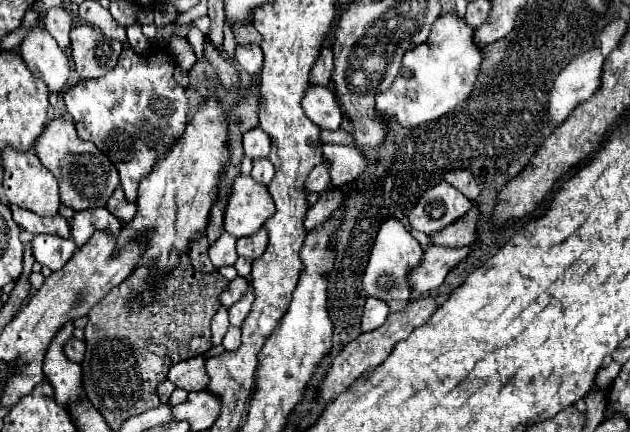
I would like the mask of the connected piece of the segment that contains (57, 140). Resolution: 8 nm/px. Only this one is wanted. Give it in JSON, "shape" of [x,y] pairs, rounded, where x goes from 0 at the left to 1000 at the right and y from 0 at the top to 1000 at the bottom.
{"shape":[[[86,275],[76,299],[57,326],[57,359],[67,382],[92,414],[95,461],[117,488],[137,488],[149,479],[165,479],[181,438],[190,428],[190,410],[175,368],[143,326],[133,326],[121,308],[121,289],[105,275]]]}

